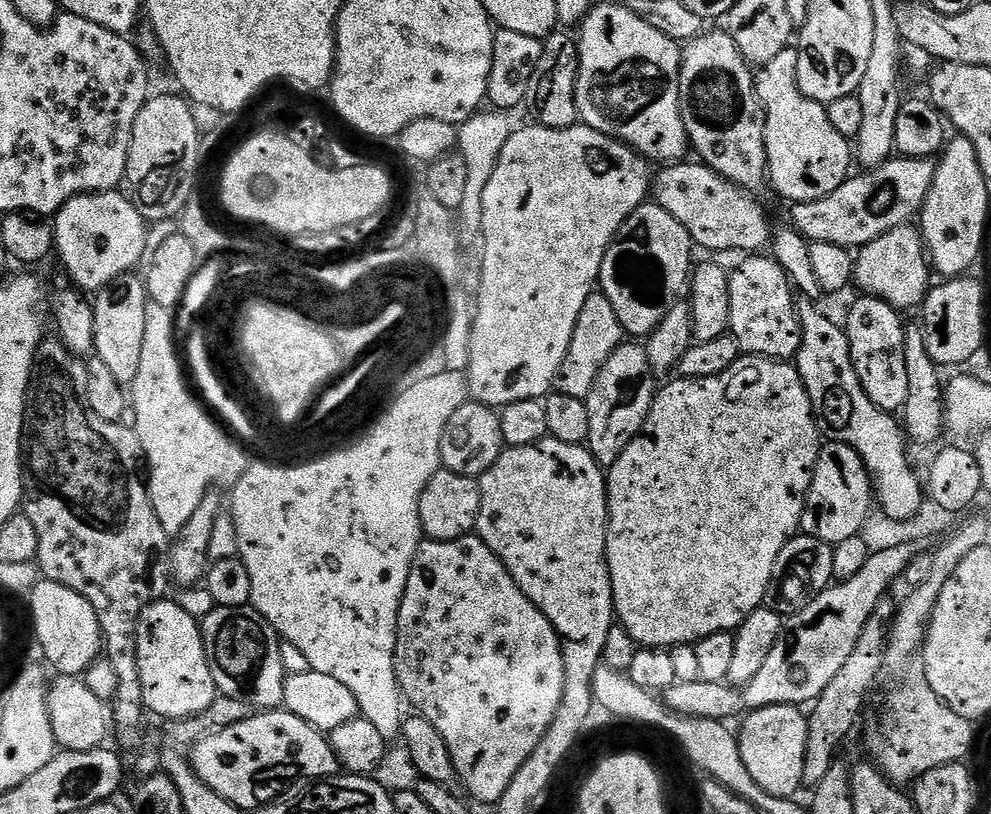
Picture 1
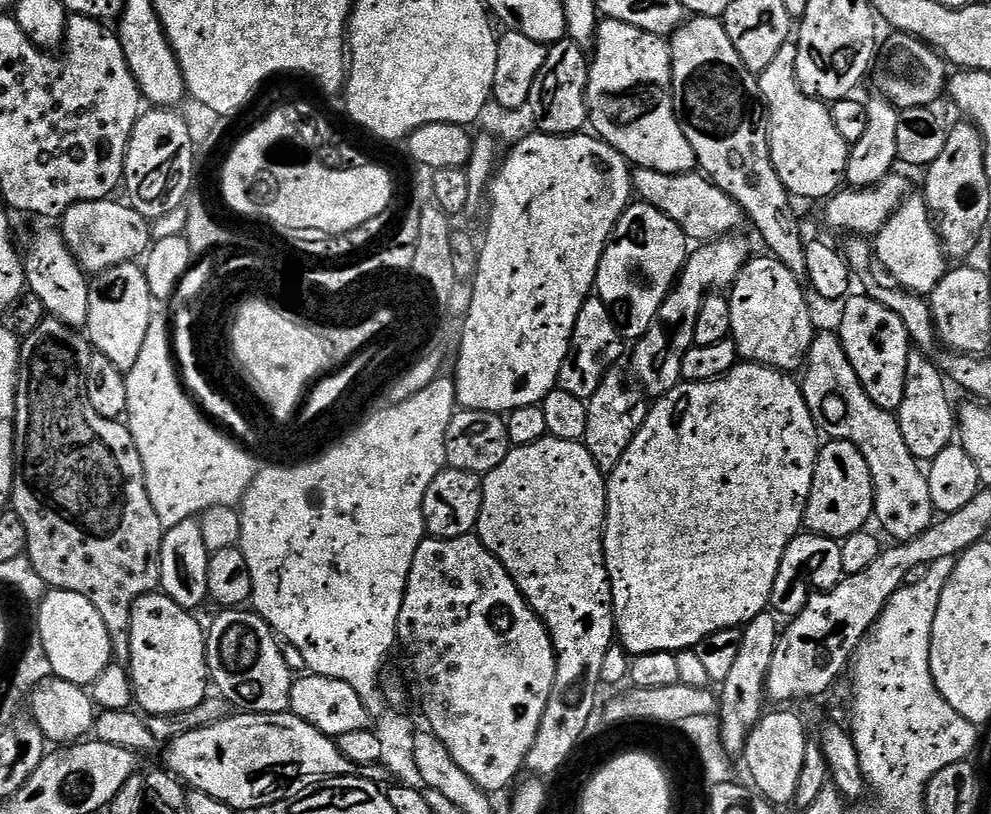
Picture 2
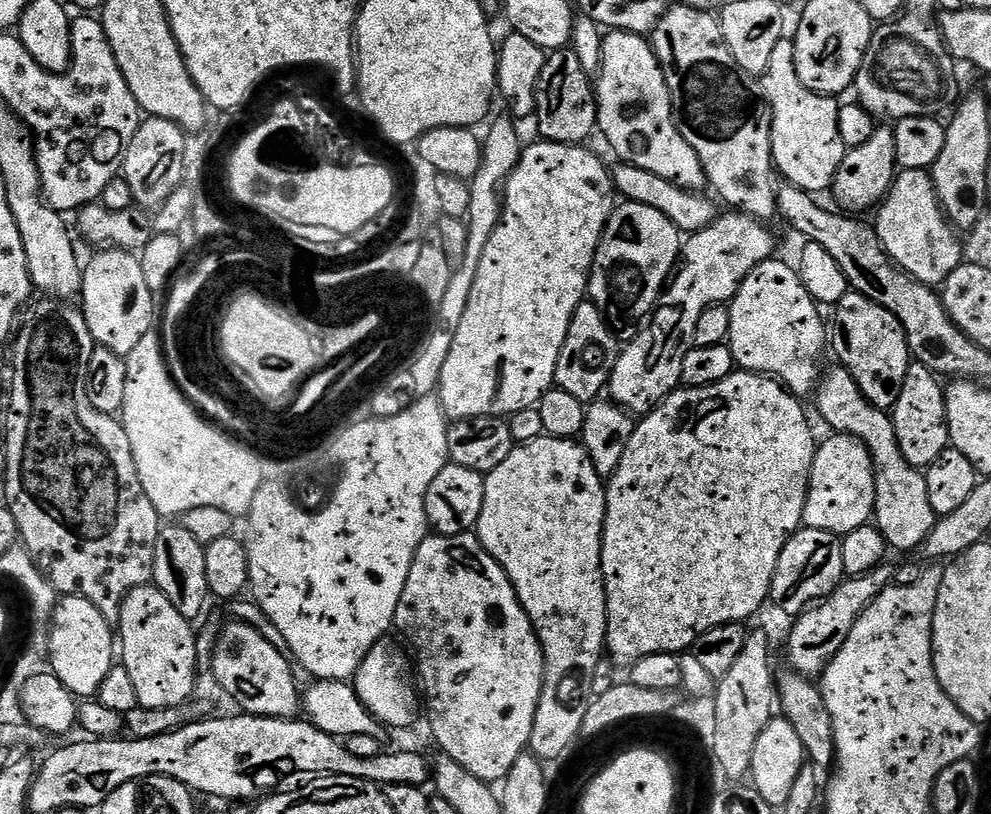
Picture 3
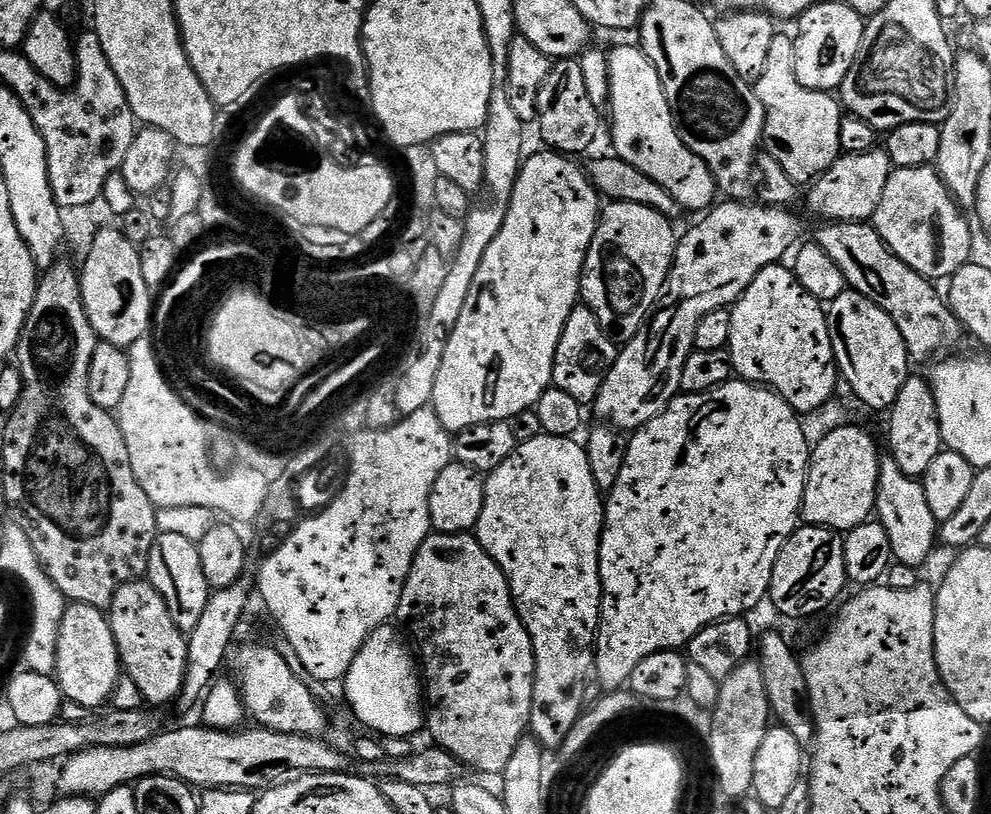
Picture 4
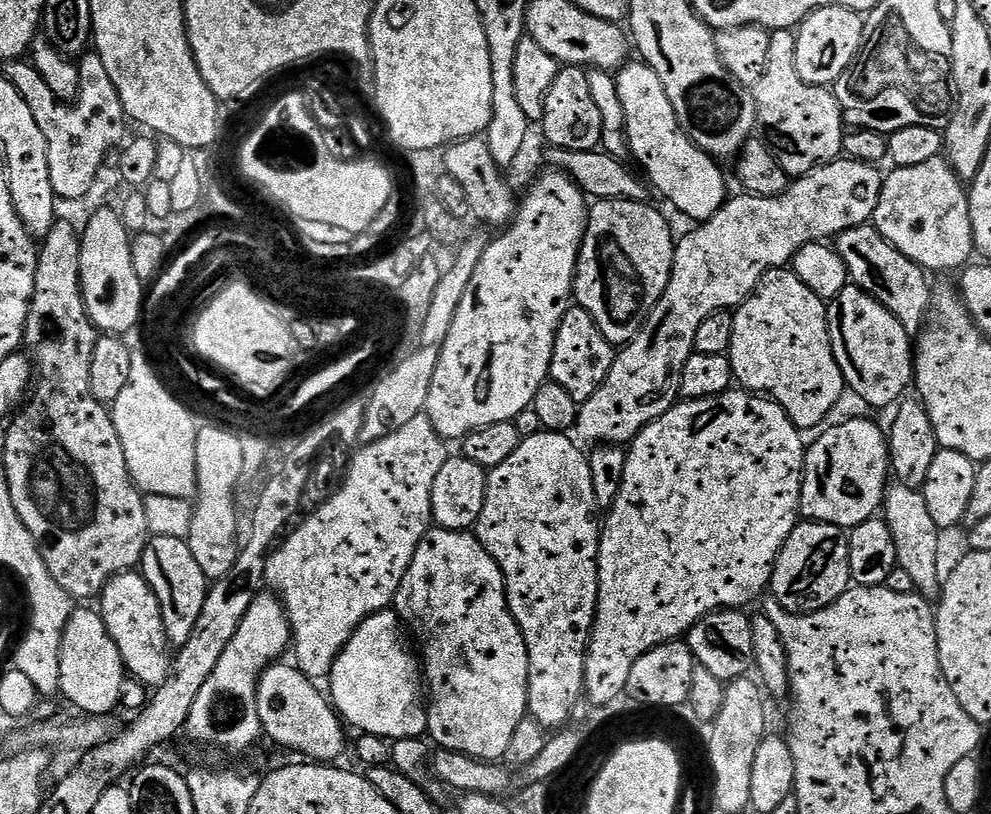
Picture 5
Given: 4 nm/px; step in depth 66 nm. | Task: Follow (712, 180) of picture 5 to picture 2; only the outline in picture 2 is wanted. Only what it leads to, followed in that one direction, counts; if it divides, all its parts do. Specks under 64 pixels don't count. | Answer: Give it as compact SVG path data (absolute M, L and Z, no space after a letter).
M601 19L596 30L595 47L590 52L588 65L588 118L590 128L600 139L605 140L610 146L614 146L628 159L629 165L636 168L649 168L650 170L662 170L662 174L682 174L693 171L697 167L696 155L686 142L686 134L682 134L682 126L676 117L674 102L672 101L672 59L668 49L668 40L663 36L655 36L649 32L638 30L638 26L626 26L626 22L614 22L613 20Z

